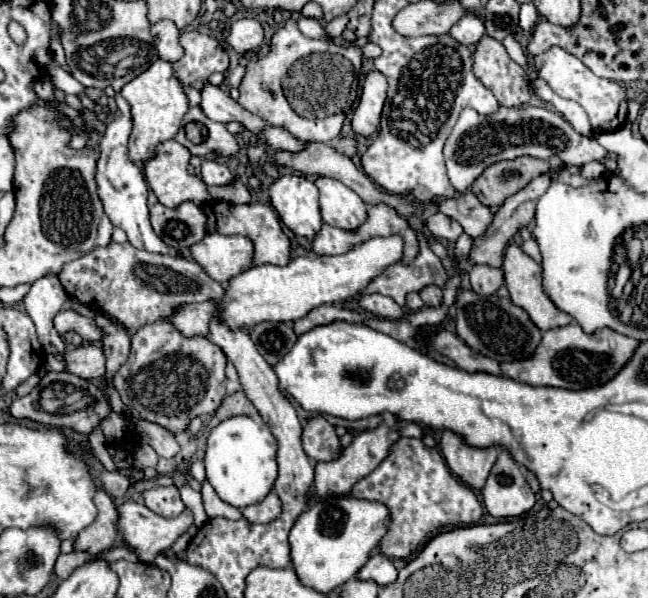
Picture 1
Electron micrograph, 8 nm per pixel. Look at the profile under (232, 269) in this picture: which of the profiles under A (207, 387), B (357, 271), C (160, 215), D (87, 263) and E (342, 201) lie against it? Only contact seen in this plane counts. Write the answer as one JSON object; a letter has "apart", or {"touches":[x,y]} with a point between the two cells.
{"A":"apart","B":{"touches":[237,274]},"C":{"touches":[197,242]},"D":{"touches":[205,272]},"E":"apart"}

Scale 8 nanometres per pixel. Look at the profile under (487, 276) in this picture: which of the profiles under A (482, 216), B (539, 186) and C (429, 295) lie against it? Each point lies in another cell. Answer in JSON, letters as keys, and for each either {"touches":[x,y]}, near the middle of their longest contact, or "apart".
{"A":"apart","B":{"touches":[487,265]},"C":"apart"}

